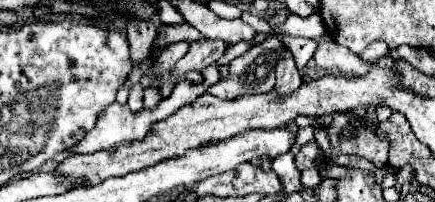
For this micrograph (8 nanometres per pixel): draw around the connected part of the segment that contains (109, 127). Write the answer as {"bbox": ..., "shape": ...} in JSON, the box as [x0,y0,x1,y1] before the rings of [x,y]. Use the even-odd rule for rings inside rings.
{"bbox":[68,64,220,154],"shape":[[[214,64],[214,66],[208,66],[208,68],[206,68],[206,82],[204,82],[204,84],[196,84],[196,86],[194,86],[194,84],[188,82],[188,80],[178,82],[176,88],[174,88],[174,92],[170,94],[170,98],[162,100],[162,102],[156,104],[154,108],[146,108],[146,110],[140,110],[140,112],[132,112],[132,110],[128,108],[128,104],[118,104],[118,102],[114,102],[114,104],[110,104],[108,108],[104,108],[104,110],[100,112],[100,116],[98,116],[98,120],[96,120],[96,126],[94,126],[76,146],[68,148],[68,152],[70,152],[70,154],[88,154],[88,152],[98,152],[98,150],[108,150],[108,148],[112,148],[112,144],[142,140],[142,138],[148,134],[148,130],[150,130],[150,126],[152,126],[154,122],[164,120],[164,118],[168,118],[172,112],[180,110],[180,106],[186,106],[188,102],[194,102],[196,98],[200,98],[200,94],[204,94],[204,90],[206,90],[208,86],[216,84],[218,80],[220,80],[220,72],[218,72],[218,66]]]}

